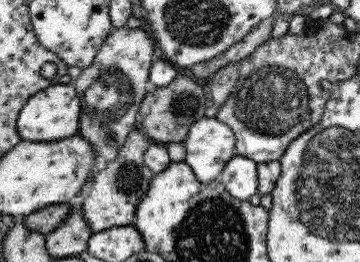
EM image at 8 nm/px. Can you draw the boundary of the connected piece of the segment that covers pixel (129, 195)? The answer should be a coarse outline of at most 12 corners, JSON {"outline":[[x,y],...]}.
{"outline":[[137,130],[80,207],[95,232],[129,226],[155,175]]}

